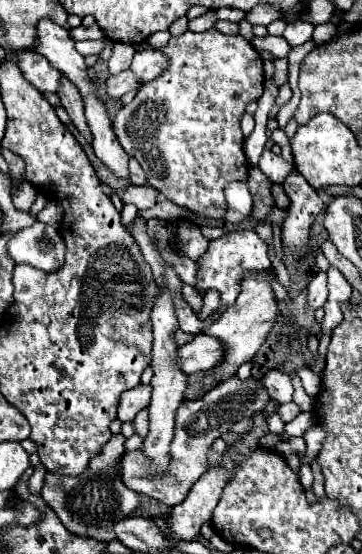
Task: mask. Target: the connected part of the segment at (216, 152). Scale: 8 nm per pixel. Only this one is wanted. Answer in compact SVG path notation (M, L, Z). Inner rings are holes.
M209 29L209 31L203 31L203 33L193 33L193 31L185 31L183 35L177 35L177 37L171 37L169 43L165 47L161 47L161 53L167 57L167 69L163 71L163 75L159 75L157 79L141 85L141 89L137 91L135 99L129 103L129 105L123 105L115 119L113 119L113 131L121 143L121 147L125 149L125 153L129 157L135 157L139 161L139 165L145 169L147 173L147 183L151 183L163 197L171 199L173 203L197 213L197 215L205 215L205 217L213 217L213 219L221 219L225 215L225 209L227 209L227 203L225 203L225 197L223 197L223 187L225 183L229 181L247 181L247 171L249 171L249 163L245 159L245 153L243 153L243 133L241 133L241 127L239 127L239 121L241 121L241 115L245 113L245 105L249 101L257 101L263 93L263 59L261 55L255 51L255 47L243 39L241 35L223 35L219 33L217 29Z

